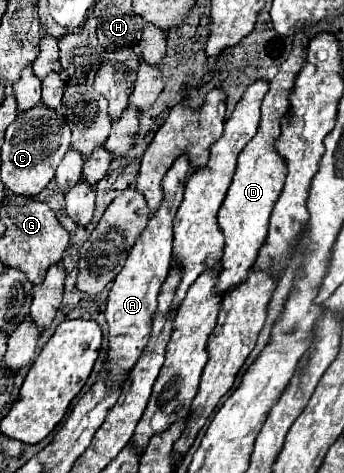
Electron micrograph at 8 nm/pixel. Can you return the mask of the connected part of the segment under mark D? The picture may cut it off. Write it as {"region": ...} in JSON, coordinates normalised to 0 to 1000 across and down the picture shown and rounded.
{"region":[[[866,68],[855,76],[849,118],[814,140],[808,156],[785,169],[785,190],[762,216],[762,254],[756,254],[750,279],[721,300],[709,321],[698,321],[674,393],[645,427],[640,448],[634,448],[634,478],[640,478],[640,486],[651,495],[651,512],[657,512],[645,562],[640,562],[634,596],[628,596],[628,617],[640,626],[651,626],[674,609],[686,609],[686,600],[715,596],[721,567],[738,562],[750,529],[773,512],[785,448],[820,406],[820,389],[831,376],[831,351],[797,313],[797,304],[802,304],[797,296],[814,288],[814,254],[837,241],[837,203],[849,195],[849,178],[855,178],[855,169],[890,127],[890,97],[878,93],[878,80],[884,80],[884,68]]]}

